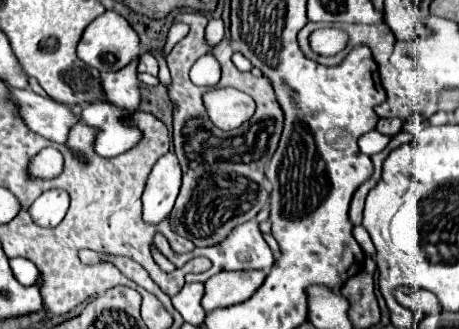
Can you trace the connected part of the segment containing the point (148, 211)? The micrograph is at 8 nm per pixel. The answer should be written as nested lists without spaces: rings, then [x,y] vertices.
[[[174,152],[164,154],[152,168],[142,194],[142,218],[148,224],[160,224],[168,218],[180,190],[180,164]]]

